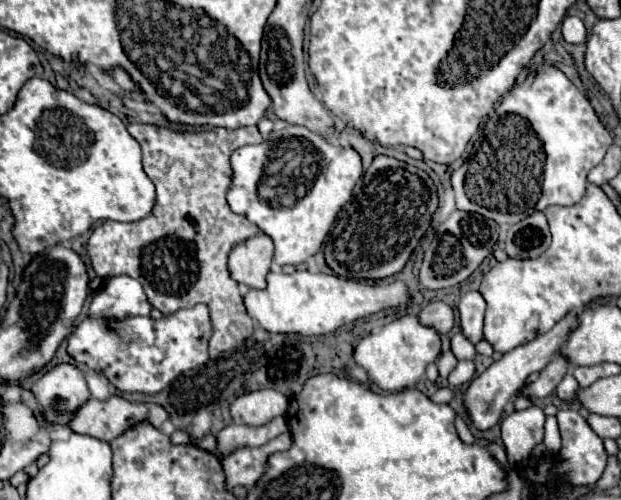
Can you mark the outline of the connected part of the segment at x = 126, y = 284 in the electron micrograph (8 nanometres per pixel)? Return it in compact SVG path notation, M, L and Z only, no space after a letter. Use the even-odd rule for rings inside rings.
M113 276L93 296L89 316L125 318L125 316L149 316L151 304L137 280L131 276Z

